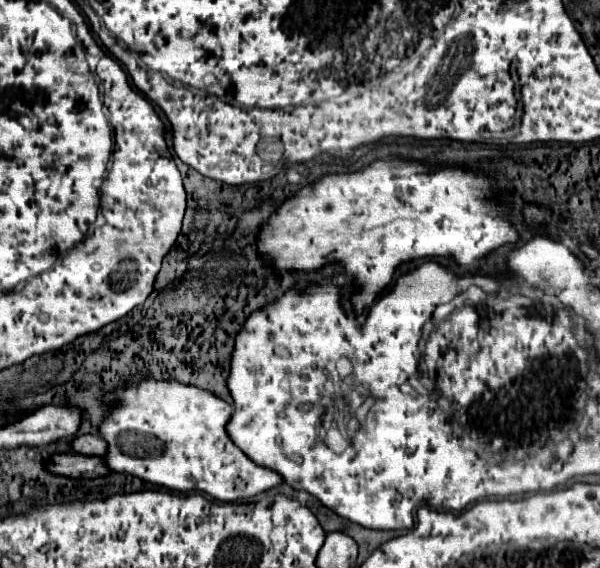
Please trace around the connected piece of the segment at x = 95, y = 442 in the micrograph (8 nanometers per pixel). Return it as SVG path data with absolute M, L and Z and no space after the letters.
M78 436L72 442L72 450L86 456L106 456L108 444L100 436Z

